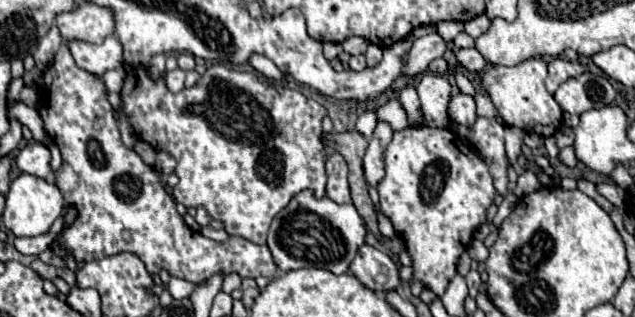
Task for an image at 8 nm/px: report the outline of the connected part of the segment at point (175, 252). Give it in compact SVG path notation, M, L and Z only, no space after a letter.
M62 45L54 57L54 63L44 71L44 85L40 89L40 101L38 101L38 113L44 121L46 133L54 139L54 143L60 147L62 153L62 167L52 173L50 181L60 189L64 201L72 205L78 215L74 223L66 229L62 229L54 241L52 247L54 255L60 255L66 259L72 255L78 263L90 263L94 259L118 255L118 253L134 253L142 259L150 275L158 275L162 269L168 271L172 277L186 279L190 283L204 283L216 273L222 273L224 277L230 273L240 275L242 279L250 277L276 277L276 263L270 255L270 249L266 245L250 243L242 237L228 237L228 241L218 243L212 239L206 239L204 235L194 233L176 211L176 201L166 191L162 175L146 165L142 157L126 147L120 139L120 131L114 119L114 109L108 101L108 89L104 81L96 75L90 75L88 71L82 71L76 67L74 57L70 55L68 45Z

